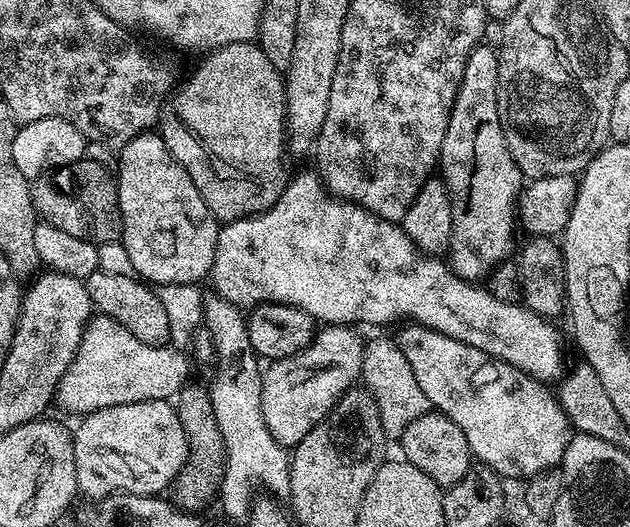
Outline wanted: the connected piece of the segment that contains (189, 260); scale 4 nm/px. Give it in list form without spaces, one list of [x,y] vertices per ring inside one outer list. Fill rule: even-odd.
[[[146,132],[135,136],[120,147],[121,159],[115,166],[117,195],[119,196],[119,212],[121,213],[121,240],[125,246],[132,273],[149,284],[187,285],[200,283],[200,278],[210,277],[215,260],[215,244],[219,223],[213,213],[203,204],[203,196],[195,184],[191,184],[191,176],[171,156],[167,144],[160,133]]]

